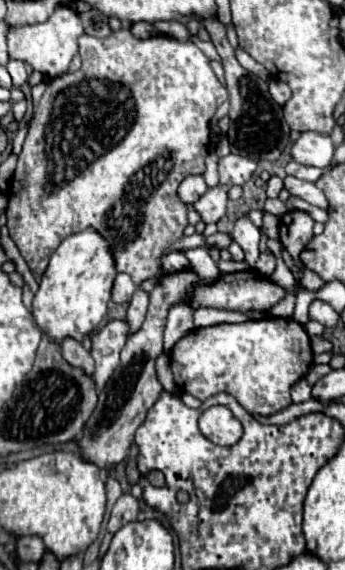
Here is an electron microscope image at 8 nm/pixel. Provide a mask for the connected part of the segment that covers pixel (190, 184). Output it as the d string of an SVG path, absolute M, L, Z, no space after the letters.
M188 176L186 180L182 180L182 184L180 184L180 188L178 188L178 196L180 196L180 200L184 202L184 204L194 204L204 192L208 190L208 186L206 186L206 182L204 182L204 178L202 176Z

